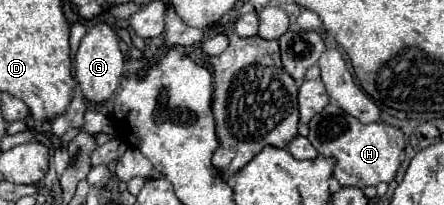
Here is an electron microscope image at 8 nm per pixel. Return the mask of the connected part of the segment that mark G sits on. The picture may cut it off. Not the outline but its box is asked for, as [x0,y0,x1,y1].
[74,22,124,102]

